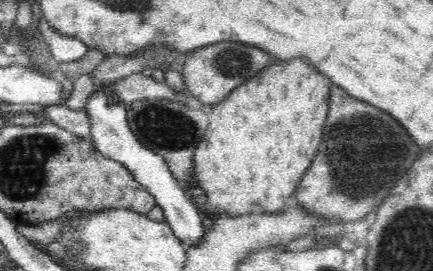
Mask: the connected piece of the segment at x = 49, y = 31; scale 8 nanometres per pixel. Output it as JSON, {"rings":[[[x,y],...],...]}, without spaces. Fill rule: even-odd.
{"rings":[[[41,16],[39,18],[39,32],[53,56],[59,63],[77,62],[90,49],[85,43],[75,37],[60,34],[52,25]]]}

